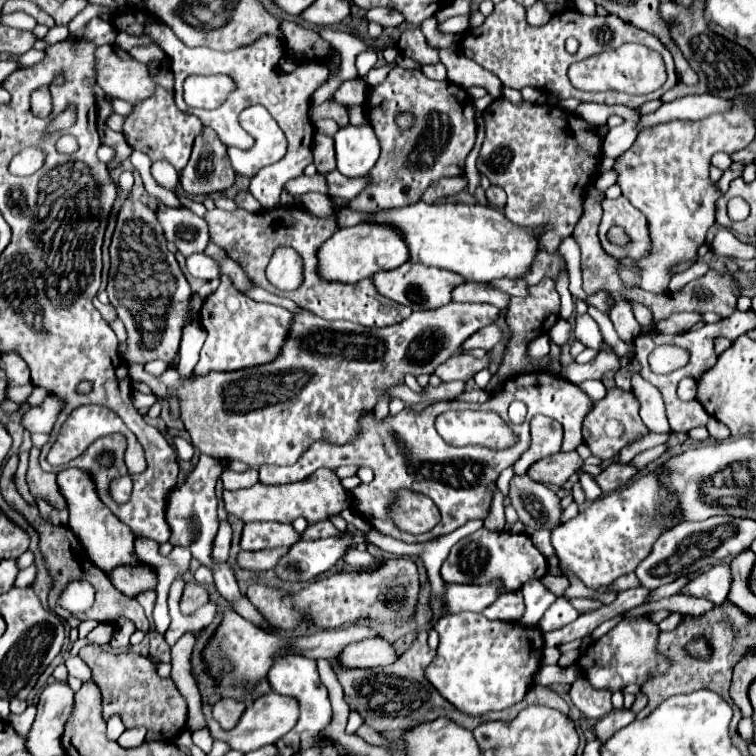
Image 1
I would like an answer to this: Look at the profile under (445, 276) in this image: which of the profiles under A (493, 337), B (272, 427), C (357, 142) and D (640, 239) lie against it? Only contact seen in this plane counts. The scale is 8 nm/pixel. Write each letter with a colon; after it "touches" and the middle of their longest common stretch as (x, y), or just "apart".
A: apart
B: touches (431, 309)
C: apart
D: apart

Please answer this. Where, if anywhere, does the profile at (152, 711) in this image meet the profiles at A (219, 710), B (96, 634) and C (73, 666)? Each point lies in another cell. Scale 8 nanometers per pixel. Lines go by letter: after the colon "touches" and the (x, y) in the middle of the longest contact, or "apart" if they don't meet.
A: apart
B: touches (99, 644)
C: touches (86, 664)

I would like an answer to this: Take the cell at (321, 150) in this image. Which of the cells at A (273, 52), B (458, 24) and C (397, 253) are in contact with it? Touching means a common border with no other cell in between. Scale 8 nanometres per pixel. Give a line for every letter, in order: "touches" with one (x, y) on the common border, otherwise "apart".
A: touches (311, 148)
B: apart
C: apart

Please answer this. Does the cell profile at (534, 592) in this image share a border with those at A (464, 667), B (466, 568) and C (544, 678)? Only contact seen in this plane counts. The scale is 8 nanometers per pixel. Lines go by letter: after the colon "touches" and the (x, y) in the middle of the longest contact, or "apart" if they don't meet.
A: touches (526, 625)
B: touches (530, 580)
C: apart

